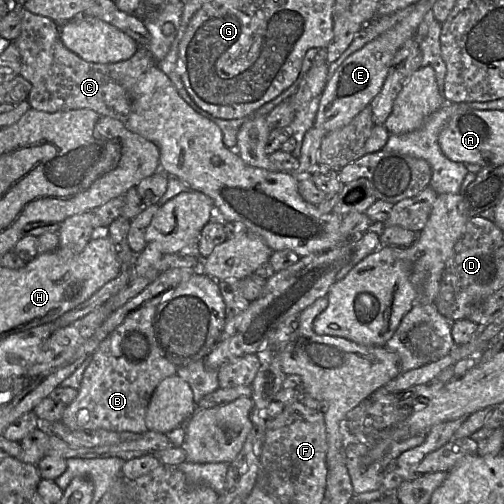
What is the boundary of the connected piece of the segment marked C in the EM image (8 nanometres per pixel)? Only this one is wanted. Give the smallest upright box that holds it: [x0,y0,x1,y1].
[12,3,156,124]

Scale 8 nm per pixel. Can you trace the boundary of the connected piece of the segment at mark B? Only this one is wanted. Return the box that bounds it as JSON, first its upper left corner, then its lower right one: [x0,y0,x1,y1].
[61,294,178,434]

